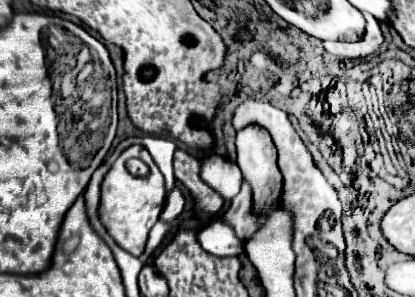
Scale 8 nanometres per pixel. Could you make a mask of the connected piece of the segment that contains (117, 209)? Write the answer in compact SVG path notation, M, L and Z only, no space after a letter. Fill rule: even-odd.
M131 145L127 147L117 161L113 163L113 167L109 169L109 173L105 175L103 183L101 183L101 201L99 201L99 219L105 225L107 233L115 239L115 243L125 249L131 255L141 255L147 243L147 233L149 229L155 225L155 221L159 219L163 205L165 205L165 179L159 171L159 167L155 165L155 161L151 159L149 151L143 145ZM131 157L139 157L143 159L151 173L147 177L135 177L125 169L125 161Z

